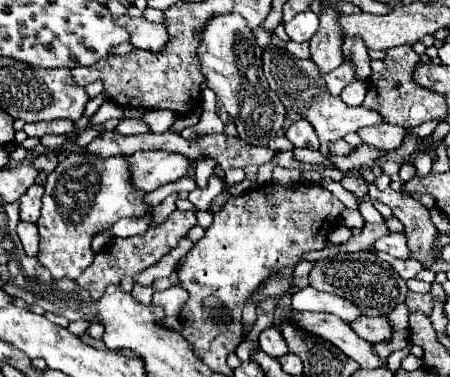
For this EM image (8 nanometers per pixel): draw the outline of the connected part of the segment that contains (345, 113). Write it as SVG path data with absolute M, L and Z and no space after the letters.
M277 46L265 48L263 72L271 90L275 90L275 94L281 98L281 104L287 110L293 110L311 122L311 126L315 128L321 140L321 148L327 148L329 142L341 140L349 132L357 132L363 126L373 126L381 122L381 116L375 114L375 110L367 110L363 106L351 108L345 102L341 102L341 98L331 96L327 86L323 86L323 76L319 74L319 66L315 66L315 62L311 60L295 58L287 48L277 48Z

